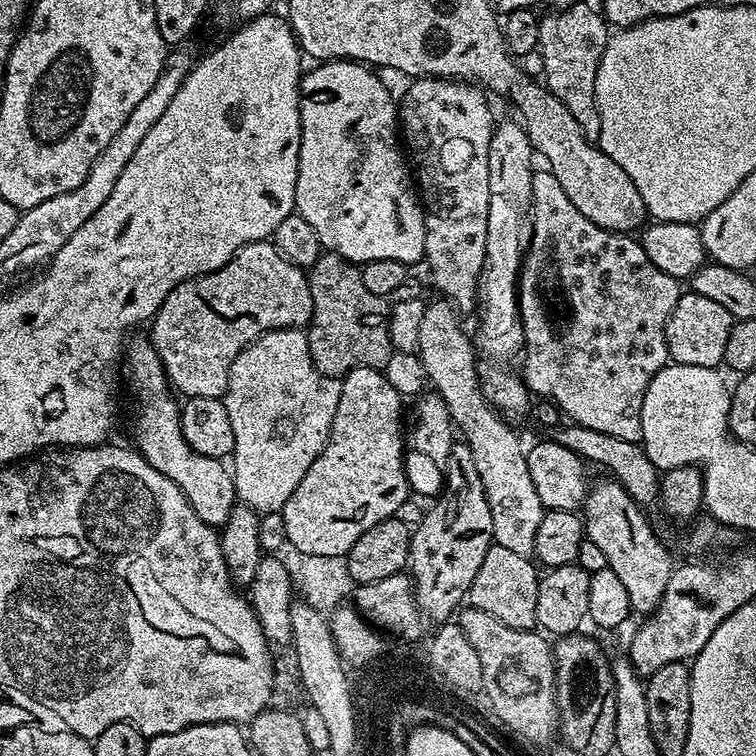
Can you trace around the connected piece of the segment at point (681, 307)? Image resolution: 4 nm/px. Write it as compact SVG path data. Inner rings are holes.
M691 290L681 291L674 310L664 324L671 363L719 369L724 362L726 342L730 339L733 323L730 310L718 302L702 298L702 294Z

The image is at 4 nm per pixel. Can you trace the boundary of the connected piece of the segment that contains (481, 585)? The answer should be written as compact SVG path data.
M493 542L490 550L486 550L486 558L482 558L478 574L474 574L474 582L466 597L467 603L490 614L490 618L498 618L498 622L506 622L506 626L514 626L514 630L535 629L541 577L535 567L537 565L529 557L514 554L514 550L506 550L506 546Z

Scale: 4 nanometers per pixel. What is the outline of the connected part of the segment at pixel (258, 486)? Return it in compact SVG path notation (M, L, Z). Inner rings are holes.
M279 328L273 332L265 332L263 336L247 344L240 351L238 358L234 358L234 362L230 366L230 378L222 397L226 406L226 414L230 414L230 426L234 429L234 450L230 457L230 468L232 480L236 484L237 501L249 505L253 510L261 514L267 514L267 512L283 513L290 494L294 494L294 490L298 490L298 482L302 482L302 478L306 478L306 470L310 470L314 458L318 458L318 454L322 454L322 450L326 446L328 435L330 434L330 426L334 422L334 410L338 410L339 397L340 380L334 376L324 376L316 369L314 362L310 358L307 331L298 328Z

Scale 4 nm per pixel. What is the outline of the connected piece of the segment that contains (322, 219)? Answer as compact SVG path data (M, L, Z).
M337 58L317 63L312 67L316 68L310 69L309 72L307 69L300 77L300 153L298 154L295 211L302 218L306 218L306 222L310 222L310 226L314 226L314 234L318 234L321 249L337 252L351 264L363 266L370 262L378 262L378 258L391 258L393 262L402 262L409 266L421 263L424 260L424 247L426 246L424 209L417 189L414 187L414 176L410 171L409 161L406 159L401 141L398 139L398 104L394 96L392 100L391 90L375 76L377 73L371 67L354 60Z

